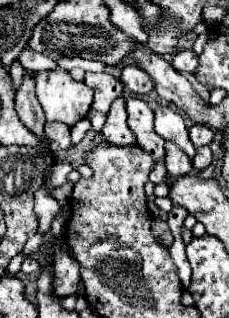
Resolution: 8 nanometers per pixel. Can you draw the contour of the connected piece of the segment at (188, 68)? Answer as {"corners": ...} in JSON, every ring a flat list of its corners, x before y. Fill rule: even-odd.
{"corners":[[192,50,178,52,172,60,172,68,178,72,194,72,198,68,198,56]]}

